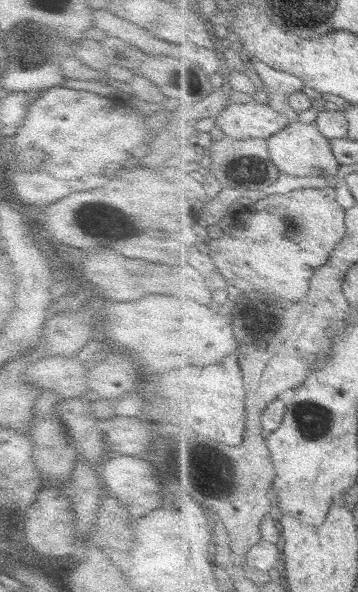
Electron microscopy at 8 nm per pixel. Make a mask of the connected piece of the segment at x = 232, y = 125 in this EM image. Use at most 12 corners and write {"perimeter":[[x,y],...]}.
{"perimeter":[[267,100],[233,103],[217,120],[225,134],[271,138],[289,117]]}

